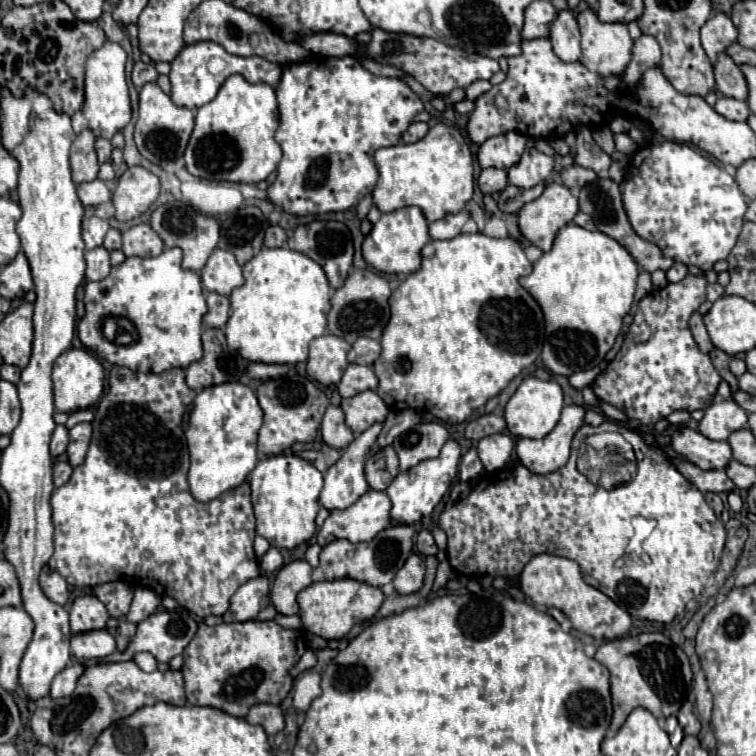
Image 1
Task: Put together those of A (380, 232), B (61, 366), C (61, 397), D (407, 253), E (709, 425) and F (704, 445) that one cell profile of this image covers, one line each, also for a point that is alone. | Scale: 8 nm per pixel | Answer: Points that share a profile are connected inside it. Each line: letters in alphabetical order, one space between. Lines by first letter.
A D
B C
E
F

